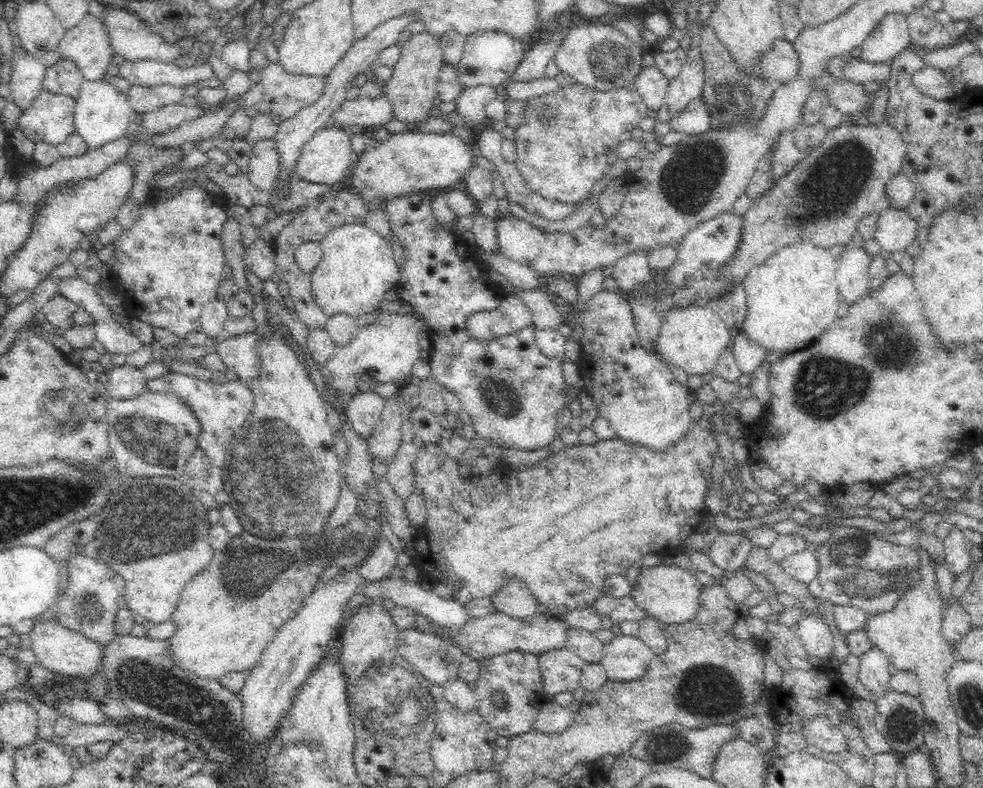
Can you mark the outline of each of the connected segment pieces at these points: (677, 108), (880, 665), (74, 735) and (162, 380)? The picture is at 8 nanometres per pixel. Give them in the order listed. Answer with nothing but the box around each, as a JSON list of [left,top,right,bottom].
[[665,47,705,118],[859,644,891,697],[64,721,126,749],[145,370,254,469]]

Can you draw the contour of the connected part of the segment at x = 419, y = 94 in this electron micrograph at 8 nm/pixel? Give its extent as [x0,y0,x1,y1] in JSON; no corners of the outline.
[384,31,444,124]

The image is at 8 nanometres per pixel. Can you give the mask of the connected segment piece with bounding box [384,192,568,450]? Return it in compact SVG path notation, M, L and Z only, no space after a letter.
M422 192L384 200L384 209L392 227L392 234L398 238L398 244L403 247L406 257L404 270L395 286L399 296L398 307L410 309L424 319L424 326L431 342L430 349L424 354L430 367L428 377L453 391L459 398L461 410L470 415L476 437L489 438L496 445L501 444L516 450L536 450L548 446L554 440L558 427L556 416L564 408L564 402L567 400L568 385L562 375L562 361L546 356L538 348L534 324L487 341L466 336L464 322L467 317L480 311L493 311L504 291L500 286L488 282L486 272L475 260L461 234L437 222L430 206L432 196L433 193Z

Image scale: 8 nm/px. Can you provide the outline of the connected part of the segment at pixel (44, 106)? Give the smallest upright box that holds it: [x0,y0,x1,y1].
[17,88,75,146]

